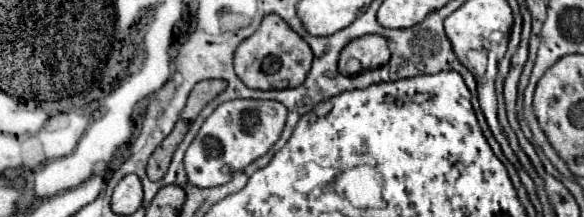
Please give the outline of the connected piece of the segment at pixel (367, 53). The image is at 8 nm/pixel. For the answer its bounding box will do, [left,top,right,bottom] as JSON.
[338,35,390,75]

